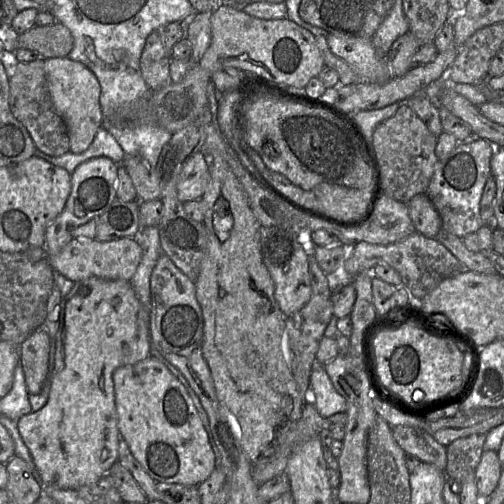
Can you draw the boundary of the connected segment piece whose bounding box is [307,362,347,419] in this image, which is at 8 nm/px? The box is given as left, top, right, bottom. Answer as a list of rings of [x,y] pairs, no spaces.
[[[315,362],[309,379],[310,398],[324,419],[346,412],[346,400],[335,390],[322,364]]]

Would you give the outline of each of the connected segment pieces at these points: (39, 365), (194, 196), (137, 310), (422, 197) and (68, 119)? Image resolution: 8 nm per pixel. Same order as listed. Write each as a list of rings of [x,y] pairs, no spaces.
[[[43,329],[35,330],[20,345],[22,364],[28,393],[41,393],[48,373],[50,337]]]
[[[201,151],[193,153],[184,163],[177,182],[182,203],[200,200],[209,182],[209,166]]]
[[[89,277],[74,282],[72,289],[61,301],[59,329],[56,334],[54,370],[48,402],[41,410],[24,415],[17,421],[18,431],[31,453],[41,484],[44,488],[54,487],[76,491],[82,486],[97,482],[108,473],[109,469],[118,460],[120,434],[117,427],[113,372],[118,367],[134,364],[149,357],[150,347],[150,311],[149,308],[143,306],[137,298],[131,281],[105,280],[98,277]]]
[[[418,194],[407,202],[410,218],[416,232],[434,238],[441,229],[438,211],[427,194]]]
[[[69,57],[46,59],[45,74],[53,106],[67,127],[70,151],[75,154],[83,153],[102,127],[100,84],[95,74],[87,66]]]

